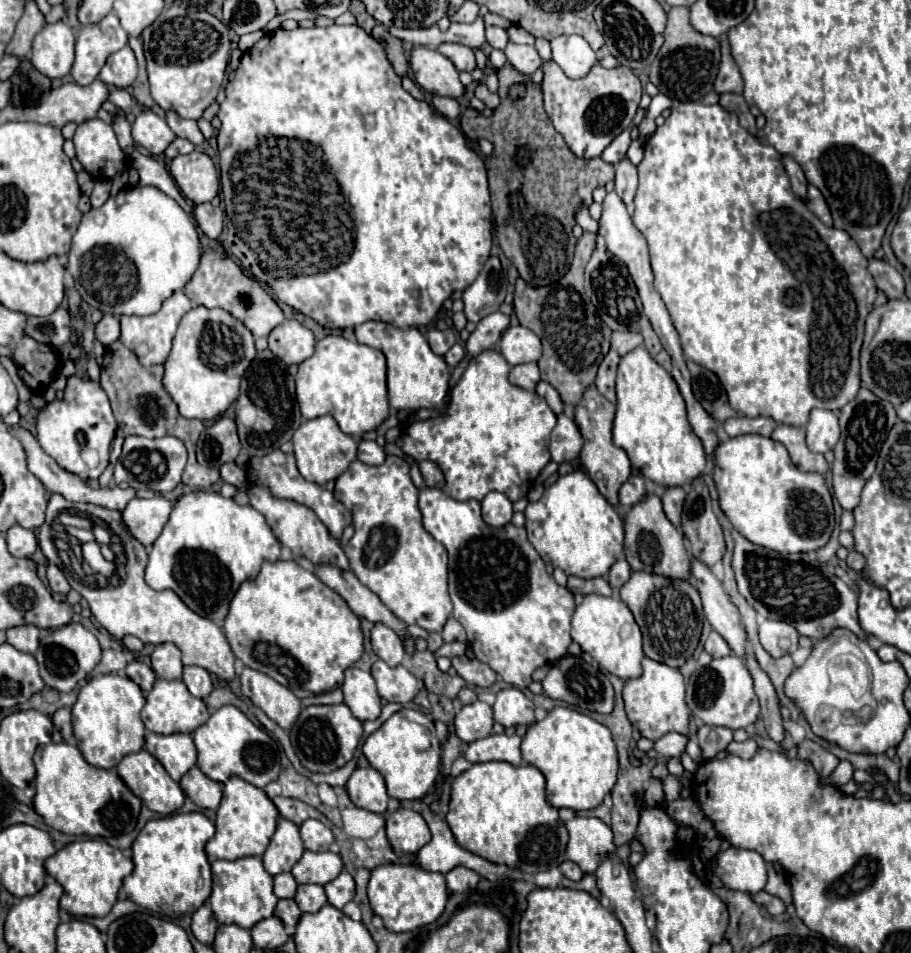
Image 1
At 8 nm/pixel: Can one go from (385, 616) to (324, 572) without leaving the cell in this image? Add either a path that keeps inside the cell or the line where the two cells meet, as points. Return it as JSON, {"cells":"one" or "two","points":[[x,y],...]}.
{"cells":"one","points":[[354,598]]}

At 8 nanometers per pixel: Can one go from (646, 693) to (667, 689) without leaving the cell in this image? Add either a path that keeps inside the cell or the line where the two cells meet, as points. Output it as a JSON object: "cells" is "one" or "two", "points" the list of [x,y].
{"cells":"one","points":[[657,689]]}

